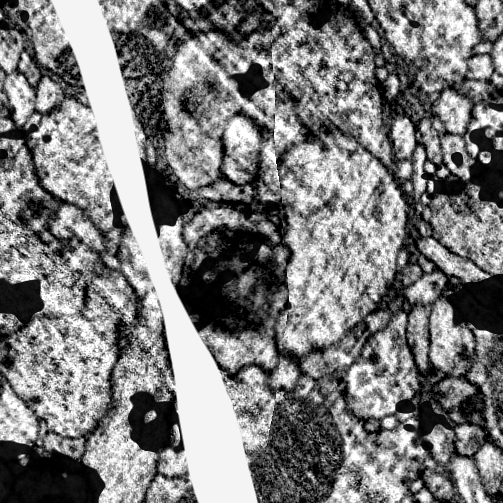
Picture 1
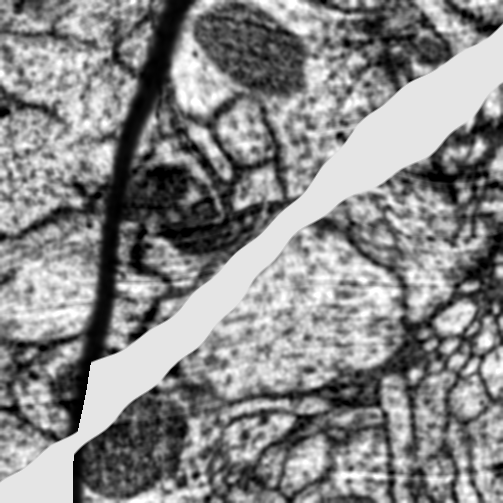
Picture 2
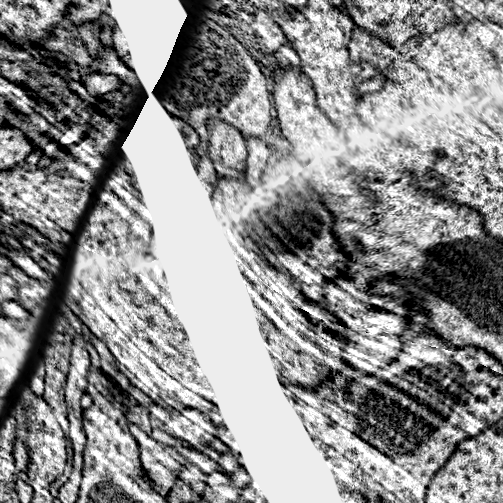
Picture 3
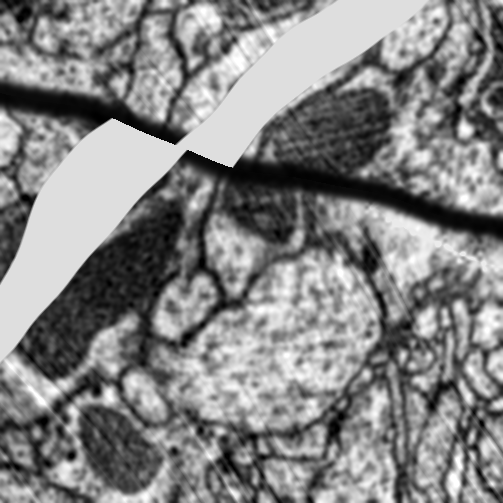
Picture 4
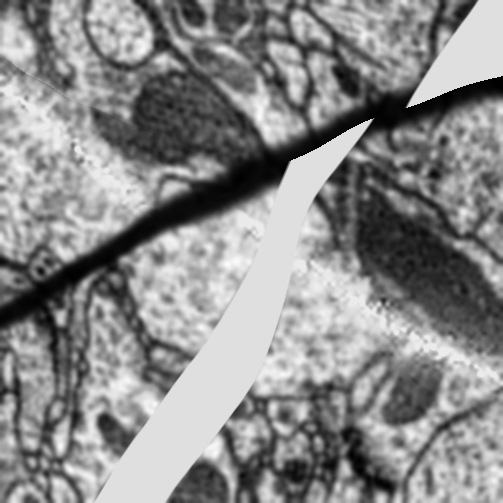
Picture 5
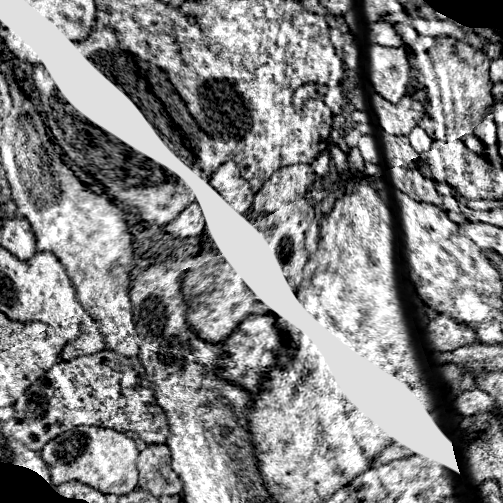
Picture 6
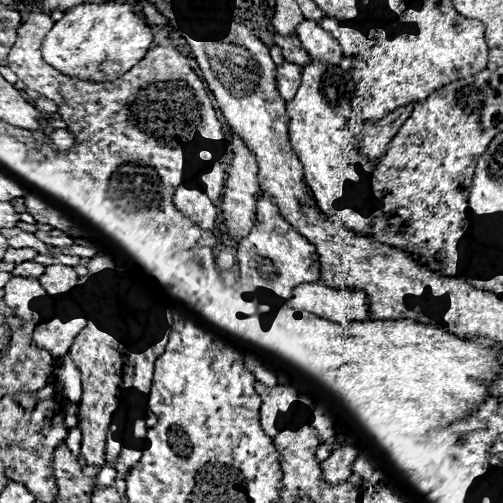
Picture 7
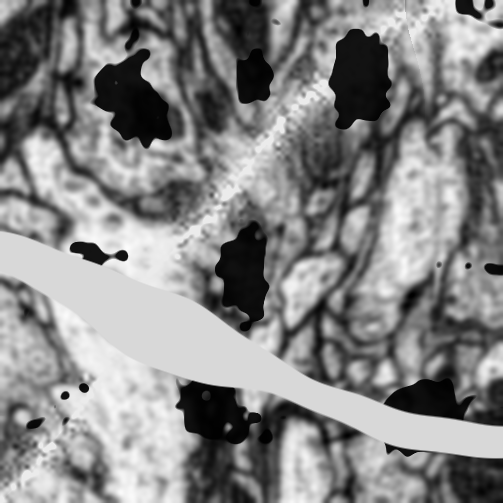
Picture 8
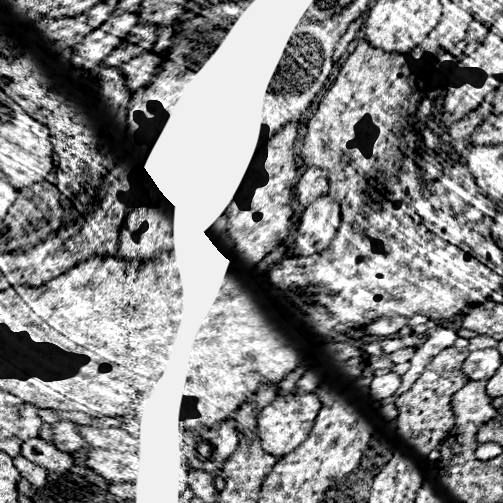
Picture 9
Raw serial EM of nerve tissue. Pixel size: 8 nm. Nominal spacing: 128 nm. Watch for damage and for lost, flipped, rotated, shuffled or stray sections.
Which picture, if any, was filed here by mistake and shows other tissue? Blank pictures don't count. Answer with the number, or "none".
8

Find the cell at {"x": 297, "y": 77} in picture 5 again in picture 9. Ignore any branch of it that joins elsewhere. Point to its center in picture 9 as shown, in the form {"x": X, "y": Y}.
{"x": 141, "y": 70}

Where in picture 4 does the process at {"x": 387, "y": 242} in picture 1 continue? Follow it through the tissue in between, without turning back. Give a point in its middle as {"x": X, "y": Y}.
{"x": 296, "y": 353}

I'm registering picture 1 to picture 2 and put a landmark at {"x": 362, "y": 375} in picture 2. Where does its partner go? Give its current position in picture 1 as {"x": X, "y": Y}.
{"x": 401, "y": 247}

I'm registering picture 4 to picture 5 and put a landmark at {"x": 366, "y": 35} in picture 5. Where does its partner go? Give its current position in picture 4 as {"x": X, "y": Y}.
{"x": 109, "y": 10}

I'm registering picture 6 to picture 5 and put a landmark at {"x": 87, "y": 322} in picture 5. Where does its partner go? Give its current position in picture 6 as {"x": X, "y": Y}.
{"x": 405, "y": 191}

